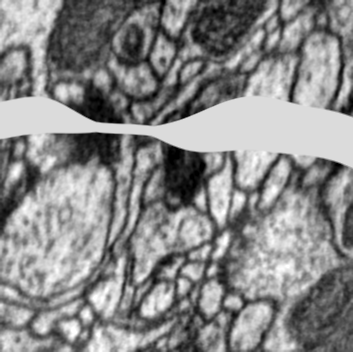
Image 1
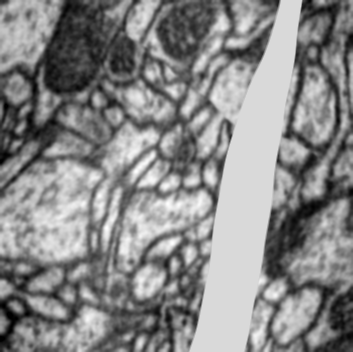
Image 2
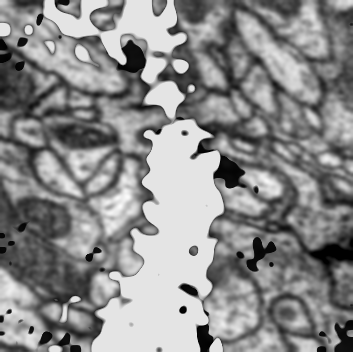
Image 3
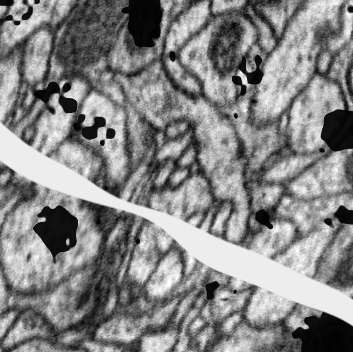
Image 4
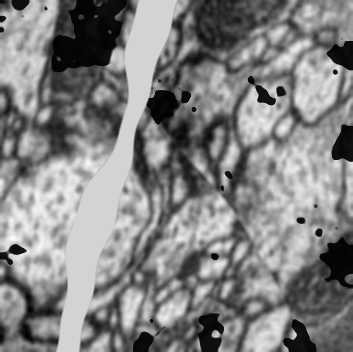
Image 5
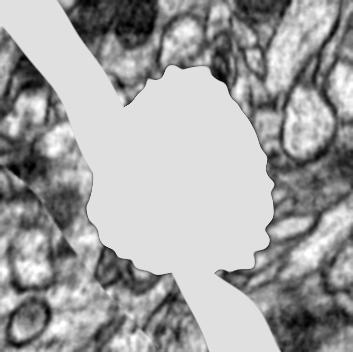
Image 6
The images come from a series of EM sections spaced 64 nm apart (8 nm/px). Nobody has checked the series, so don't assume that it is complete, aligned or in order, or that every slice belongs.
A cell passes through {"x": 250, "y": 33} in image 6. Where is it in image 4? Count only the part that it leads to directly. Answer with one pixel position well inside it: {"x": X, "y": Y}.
{"x": 268, "y": 40}

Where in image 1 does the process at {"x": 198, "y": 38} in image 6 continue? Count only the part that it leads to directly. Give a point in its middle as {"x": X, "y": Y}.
{"x": 180, "y": 3}

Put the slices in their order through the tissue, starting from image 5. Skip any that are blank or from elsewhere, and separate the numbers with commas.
5, 1, 2, 4, 3, 6

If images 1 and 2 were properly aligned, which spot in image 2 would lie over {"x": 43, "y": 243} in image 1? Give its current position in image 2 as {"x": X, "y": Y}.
{"x": 24, "y": 216}

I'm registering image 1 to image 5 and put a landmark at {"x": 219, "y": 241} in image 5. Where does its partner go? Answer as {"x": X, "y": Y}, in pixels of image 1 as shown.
{"x": 191, "y": 246}

